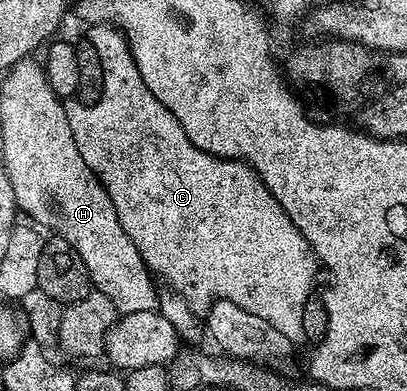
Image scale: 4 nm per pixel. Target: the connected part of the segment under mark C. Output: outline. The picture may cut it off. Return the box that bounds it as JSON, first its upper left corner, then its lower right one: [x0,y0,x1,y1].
[64,24,321,345]

